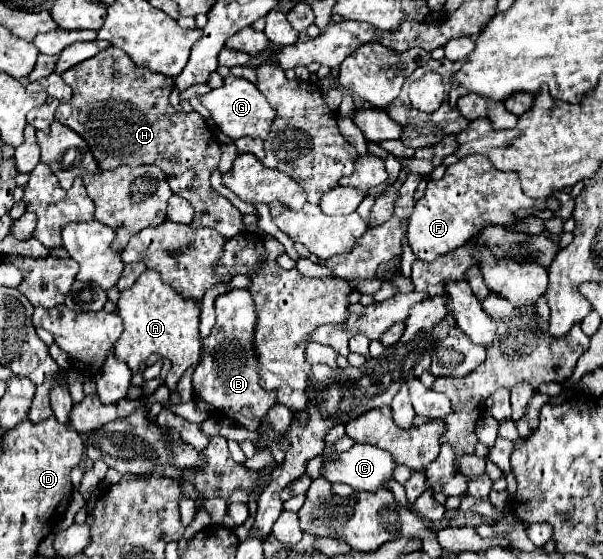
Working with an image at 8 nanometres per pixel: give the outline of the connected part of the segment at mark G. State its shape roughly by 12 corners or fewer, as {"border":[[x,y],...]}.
{"border":[[225,77],[201,103],[233,141],[265,141],[275,109],[251,81]]}

